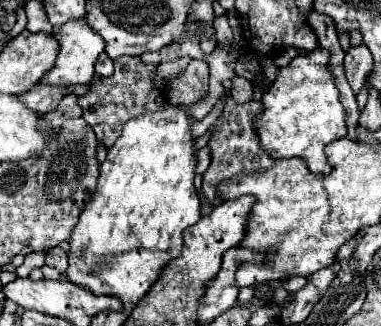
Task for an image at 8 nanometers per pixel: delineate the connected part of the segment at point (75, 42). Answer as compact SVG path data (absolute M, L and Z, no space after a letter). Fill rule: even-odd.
M86 18L54 28L60 40L60 54L54 68L40 80L44 84L86 84L94 76L94 62L104 52L106 42L86 26Z

